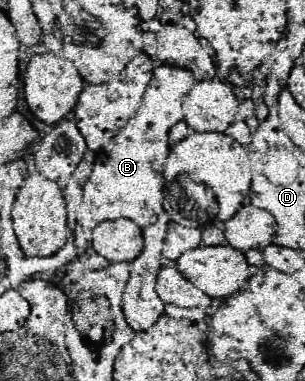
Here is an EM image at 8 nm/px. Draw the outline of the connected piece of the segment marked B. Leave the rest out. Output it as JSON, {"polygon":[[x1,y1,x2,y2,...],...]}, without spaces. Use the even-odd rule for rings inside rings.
{"polygon":[[158,64,154,68,138,112,126,122,126,126,112,138,112,142,94,162,90,180,84,186,82,204,78,208,78,222,82,226,92,230,98,226,98,222,128,218,144,230,158,218,162,212,164,194,162,168,170,154,168,132,176,122,182,120,182,100,194,82,194,74,190,74,190,70,182,70,180,66]]}

